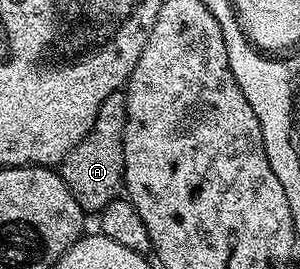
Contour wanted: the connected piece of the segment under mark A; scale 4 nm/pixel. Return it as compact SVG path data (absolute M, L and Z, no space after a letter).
M124 91L111 94L107 98L107 102L103 102L103 106L99 106L99 114L97 121L93 123L93 129L89 131L89 135L79 142L79 146L75 146L71 150L71 154L67 154L67 158L62 160L59 165L59 171L63 182L71 190L71 194L75 198L75 202L79 202L81 211L86 214L99 214L102 210L122 195L125 187L125 163L123 162L123 142L125 141L125 94Z

